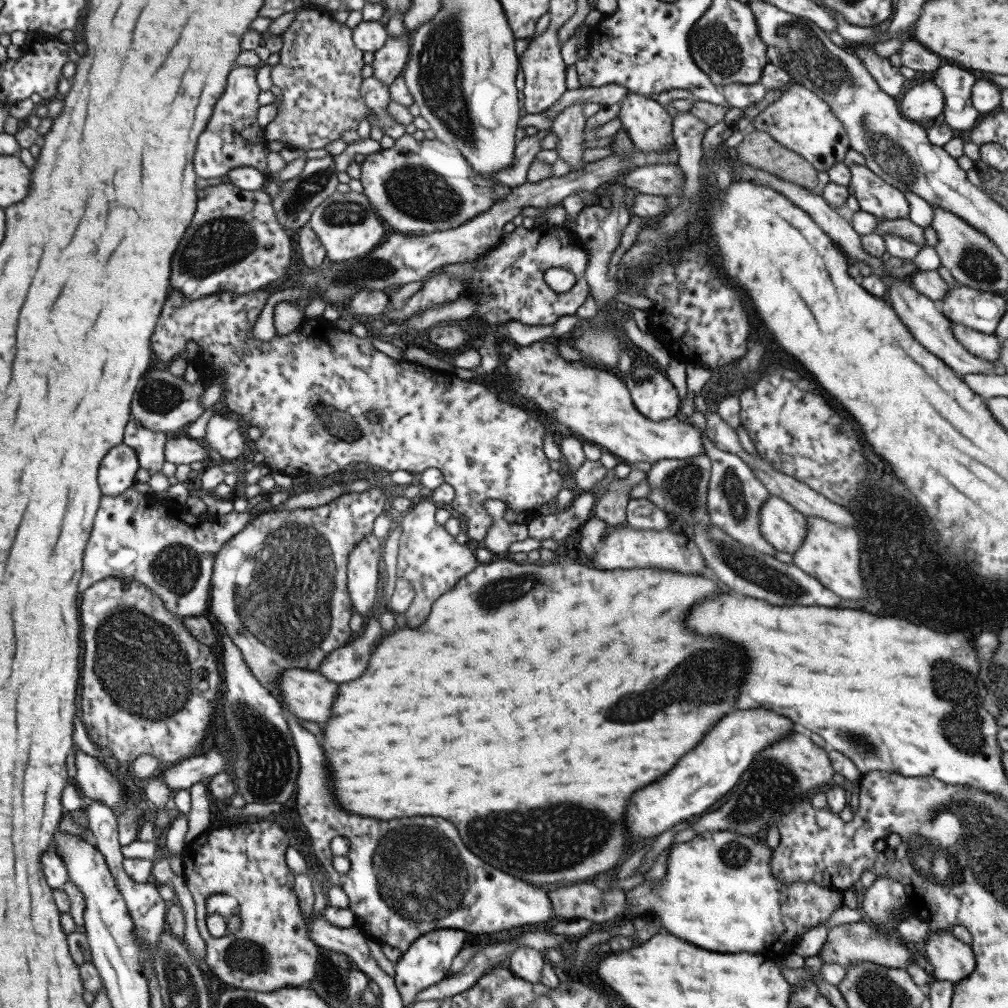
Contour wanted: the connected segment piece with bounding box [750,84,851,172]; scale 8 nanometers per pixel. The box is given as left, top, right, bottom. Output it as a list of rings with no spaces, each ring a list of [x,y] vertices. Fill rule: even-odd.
[[[789,85],[776,102],[764,108],[751,122],[753,130],[766,132],[781,146],[800,154],[820,172],[826,172],[836,163],[842,163],[850,142],[842,123],[830,111],[828,104],[807,87]]]

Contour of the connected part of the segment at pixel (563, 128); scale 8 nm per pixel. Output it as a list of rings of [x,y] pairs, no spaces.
[[[572,104],[564,108],[553,120],[551,133],[556,135],[559,142],[554,150],[559,155],[558,160],[564,160],[571,166],[571,171],[580,172],[586,164],[582,164],[584,140],[587,135],[584,134],[586,118],[584,117],[585,104]]]

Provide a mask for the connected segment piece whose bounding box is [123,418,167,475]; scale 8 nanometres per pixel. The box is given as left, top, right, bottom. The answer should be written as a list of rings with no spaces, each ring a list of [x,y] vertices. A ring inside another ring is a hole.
[[[131,418],[125,426],[123,442],[136,451],[139,468],[148,470],[150,475],[161,472],[166,441],[166,433],[142,426],[137,418]]]

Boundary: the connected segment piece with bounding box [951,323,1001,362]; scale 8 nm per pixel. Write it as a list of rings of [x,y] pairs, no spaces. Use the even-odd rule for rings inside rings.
[[[954,323],[951,324],[951,329],[954,338],[972,355],[997,362],[997,358],[1000,357],[1001,341],[995,334],[984,334]]]

